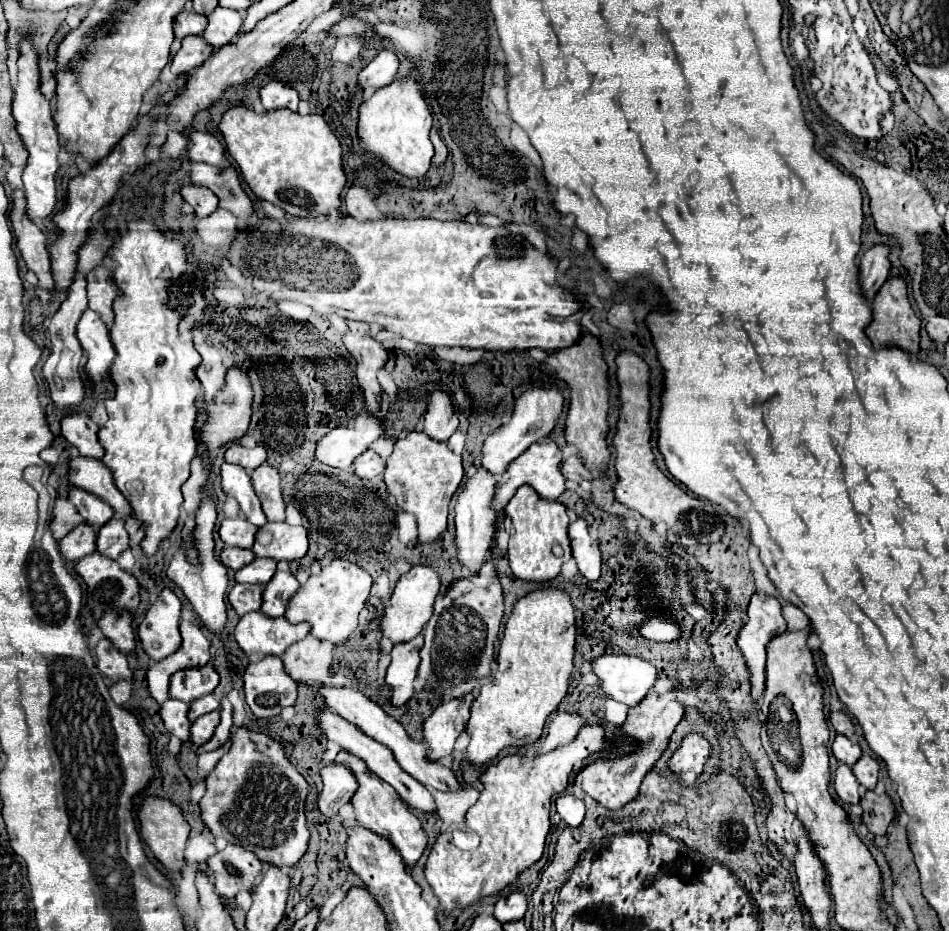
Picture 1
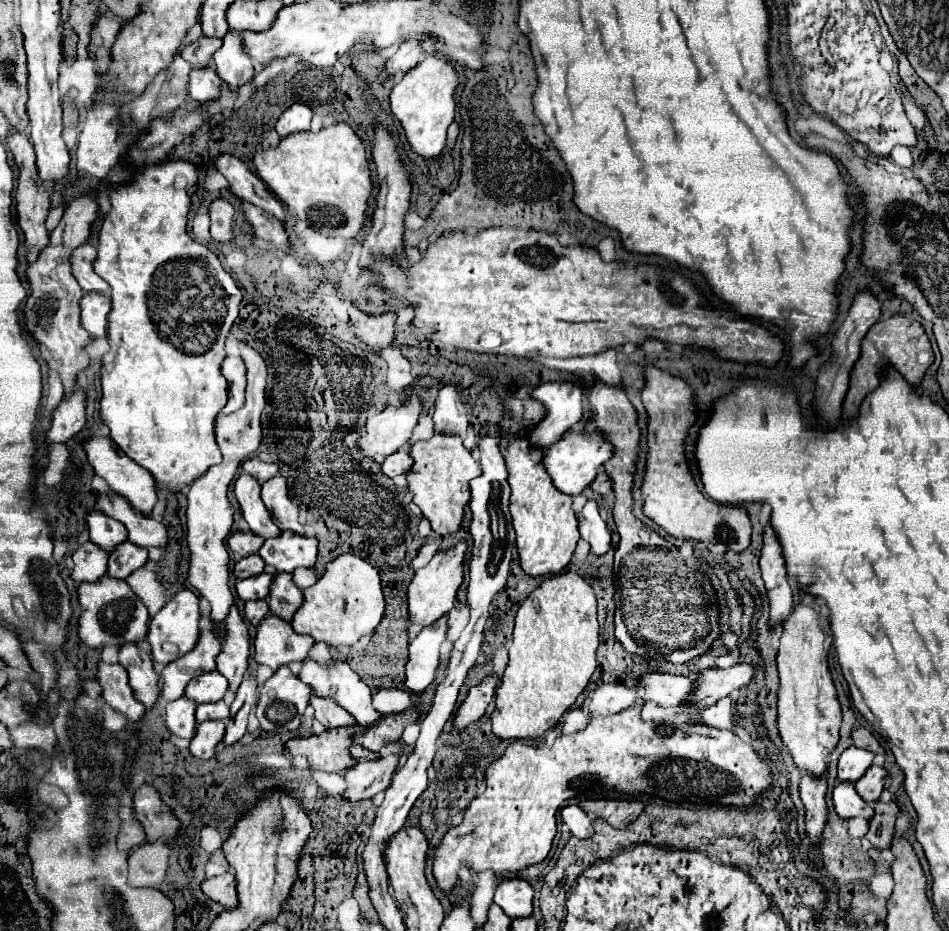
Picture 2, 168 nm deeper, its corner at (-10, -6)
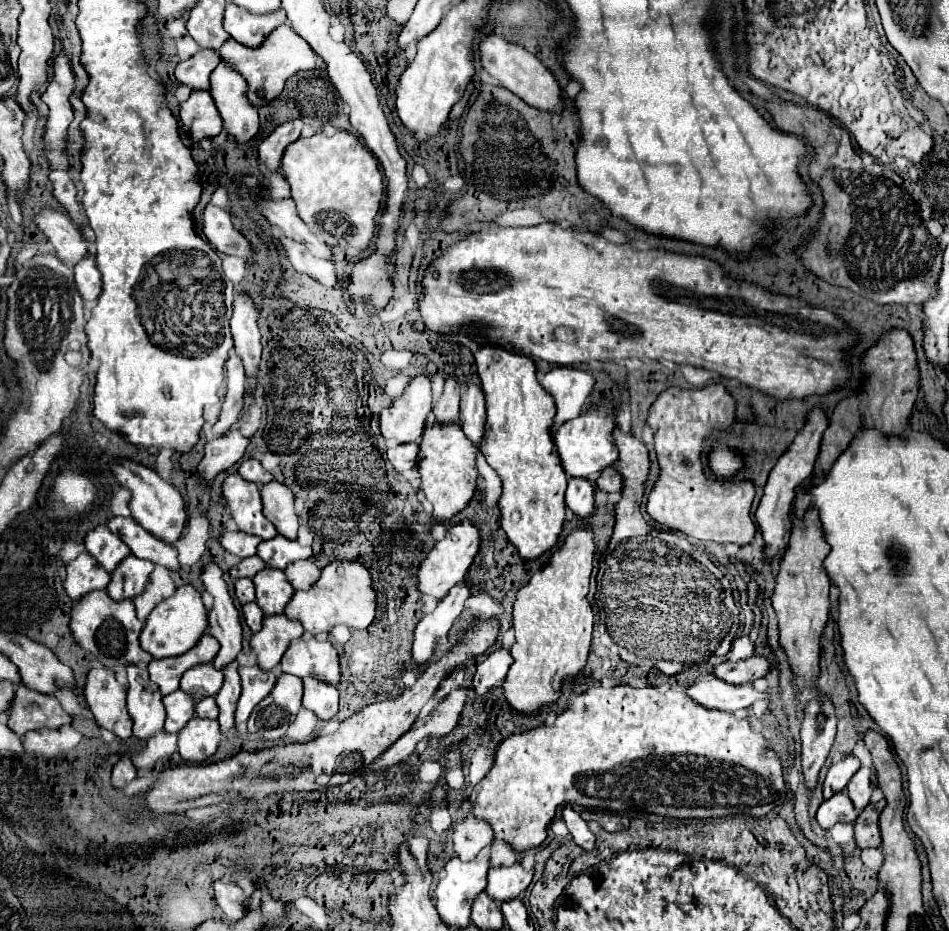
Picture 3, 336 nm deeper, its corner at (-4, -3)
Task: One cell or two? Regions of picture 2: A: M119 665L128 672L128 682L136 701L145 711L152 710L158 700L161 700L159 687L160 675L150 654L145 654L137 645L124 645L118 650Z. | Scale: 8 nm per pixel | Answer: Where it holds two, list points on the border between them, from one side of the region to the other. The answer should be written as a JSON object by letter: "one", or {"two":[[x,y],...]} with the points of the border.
{"A":"one"}

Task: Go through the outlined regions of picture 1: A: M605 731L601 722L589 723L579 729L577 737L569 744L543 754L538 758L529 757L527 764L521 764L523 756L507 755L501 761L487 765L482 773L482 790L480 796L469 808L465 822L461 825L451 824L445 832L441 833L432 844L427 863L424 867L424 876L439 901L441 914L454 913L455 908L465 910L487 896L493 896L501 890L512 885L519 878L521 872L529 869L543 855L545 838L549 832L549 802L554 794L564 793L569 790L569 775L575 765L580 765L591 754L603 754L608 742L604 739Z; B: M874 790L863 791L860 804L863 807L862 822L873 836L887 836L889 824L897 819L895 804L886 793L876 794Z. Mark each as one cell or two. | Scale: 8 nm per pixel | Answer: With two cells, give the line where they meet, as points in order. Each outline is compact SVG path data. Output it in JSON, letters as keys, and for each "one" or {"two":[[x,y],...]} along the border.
{"A":"one","B":"one"}

